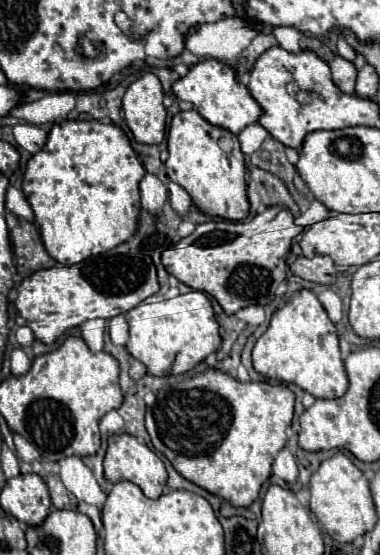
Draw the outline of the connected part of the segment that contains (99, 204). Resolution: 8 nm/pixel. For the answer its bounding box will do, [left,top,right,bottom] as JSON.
[22,120,146,264]

